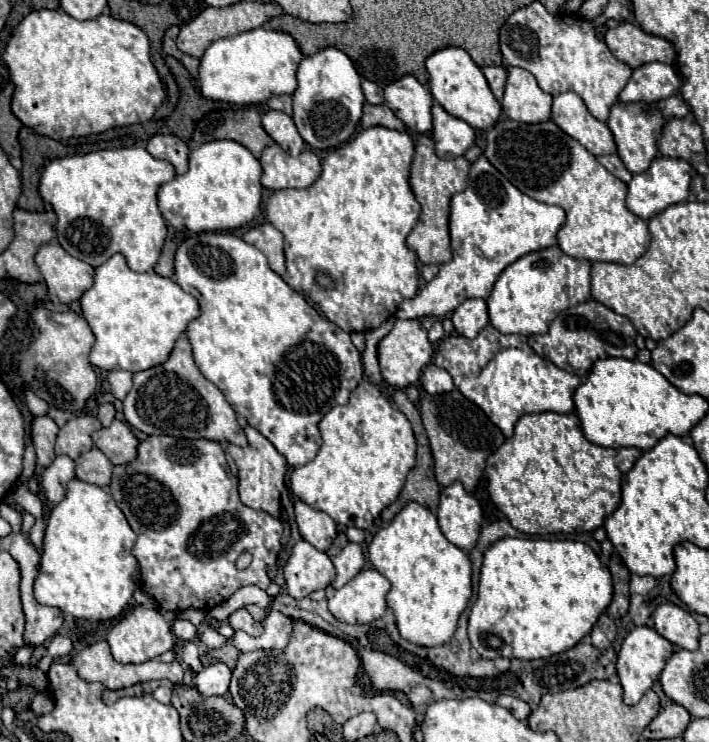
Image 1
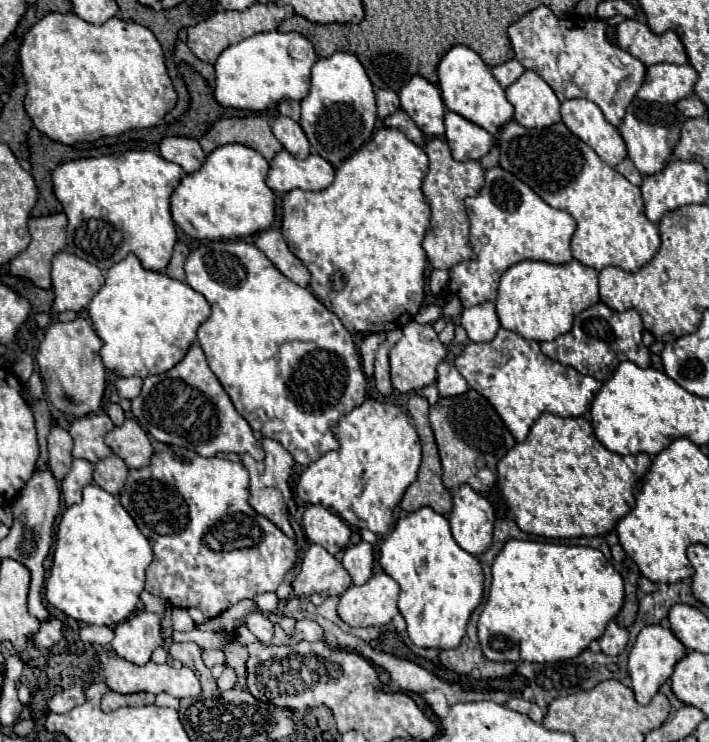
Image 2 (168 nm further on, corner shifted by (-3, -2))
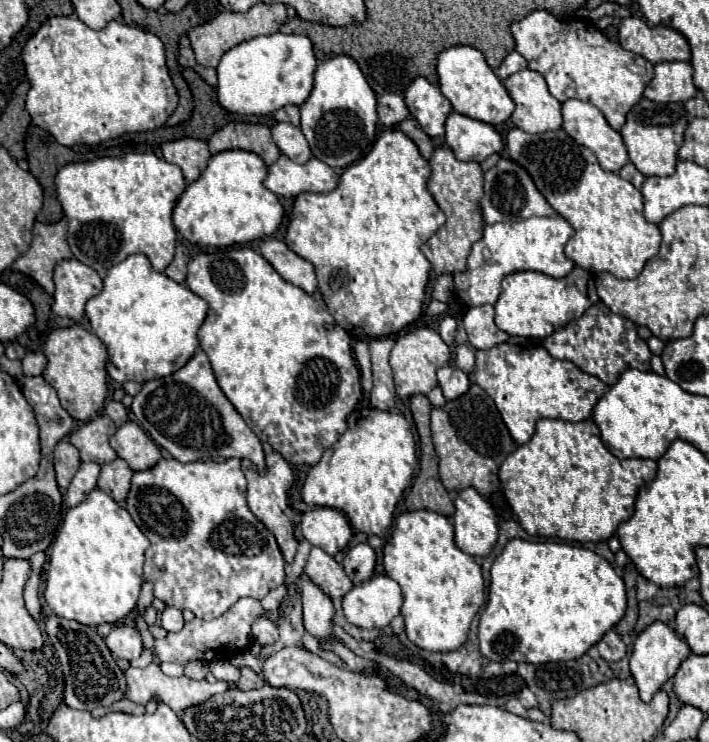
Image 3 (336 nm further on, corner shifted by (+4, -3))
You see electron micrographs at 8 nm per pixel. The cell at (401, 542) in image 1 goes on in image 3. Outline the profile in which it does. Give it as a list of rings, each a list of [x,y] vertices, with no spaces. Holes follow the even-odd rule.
[[[425,509],[401,513],[383,547],[383,567],[403,591],[401,615],[413,645],[427,651],[455,651],[467,641],[469,625],[485,603],[485,581],[475,559],[457,549],[451,519]]]

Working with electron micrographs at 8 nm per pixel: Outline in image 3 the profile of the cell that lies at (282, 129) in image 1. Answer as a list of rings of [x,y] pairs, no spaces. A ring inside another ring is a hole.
[[[275,123],[271,133],[273,133],[273,141],[279,147],[279,151],[285,153],[291,161],[305,163],[311,157],[309,145],[299,127],[291,123]]]

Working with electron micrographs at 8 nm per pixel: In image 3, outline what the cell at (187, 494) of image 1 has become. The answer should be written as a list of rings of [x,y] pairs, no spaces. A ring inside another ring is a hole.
[[[161,459],[155,467],[145,469],[145,471],[137,471],[133,473],[131,479],[131,491],[127,495],[125,501],[125,509],[129,511],[129,515],[133,517],[133,521],[137,523],[137,527],[145,533],[145,537],[151,541],[151,547],[145,553],[145,567],[143,567],[143,577],[145,581],[153,583],[153,595],[157,599],[161,599],[165,605],[169,607],[177,607],[177,609],[191,609],[195,613],[197,619],[215,619],[219,615],[223,615],[237,599],[241,597],[253,597],[253,599],[263,599],[271,589],[279,587],[285,581],[285,559],[283,553],[275,541],[275,537],[271,535],[271,531],[249,511],[247,503],[245,503],[245,477],[241,471],[241,461],[239,459],[227,459],[227,461],[195,461],[195,463],[181,463],[177,459]]]

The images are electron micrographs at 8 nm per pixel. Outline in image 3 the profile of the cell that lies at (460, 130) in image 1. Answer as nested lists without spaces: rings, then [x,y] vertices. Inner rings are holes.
[[[455,111],[445,121],[445,143],[461,161],[481,163],[489,155],[503,151],[503,139],[491,125]]]

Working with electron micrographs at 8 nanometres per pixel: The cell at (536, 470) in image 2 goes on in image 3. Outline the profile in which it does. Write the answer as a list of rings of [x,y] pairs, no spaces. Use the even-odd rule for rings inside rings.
[[[539,419],[533,437],[507,455],[499,471],[499,481],[503,485],[507,503],[511,505],[521,527],[529,535],[589,543],[607,541],[617,531],[617,525],[633,515],[637,489],[643,483],[649,483],[655,477],[655,471],[657,463],[651,459],[629,459],[625,463],[617,459],[603,445],[599,437],[599,427],[591,419],[579,423],[569,423],[561,419]]]

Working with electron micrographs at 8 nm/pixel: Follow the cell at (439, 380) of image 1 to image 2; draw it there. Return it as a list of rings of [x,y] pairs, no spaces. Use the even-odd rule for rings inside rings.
[[[442,362],[438,366],[438,382],[436,382],[440,396],[460,396],[468,390],[468,382],[464,376],[456,370],[454,364]]]

